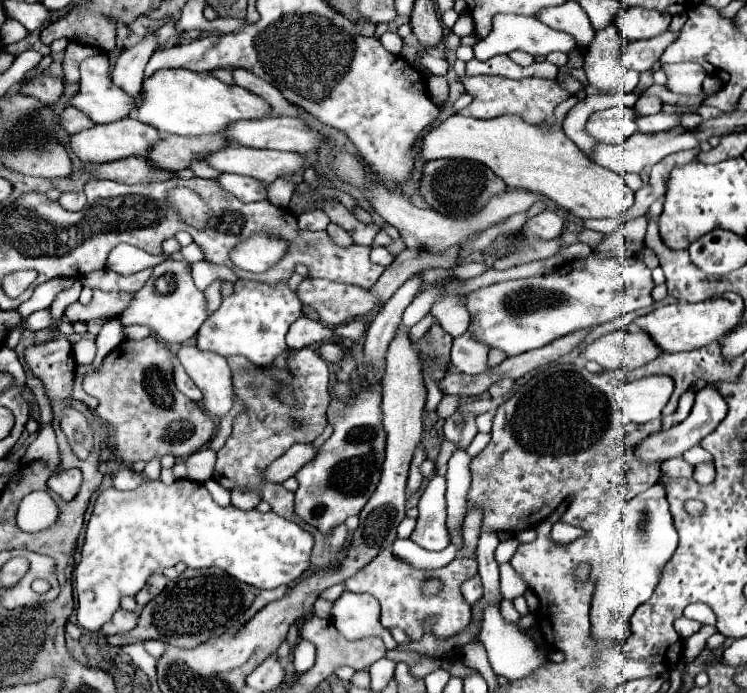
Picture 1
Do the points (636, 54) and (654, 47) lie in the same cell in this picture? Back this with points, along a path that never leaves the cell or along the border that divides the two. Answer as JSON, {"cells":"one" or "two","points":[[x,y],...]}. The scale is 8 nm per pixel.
{"cells":"one","points":[[632,49]]}

